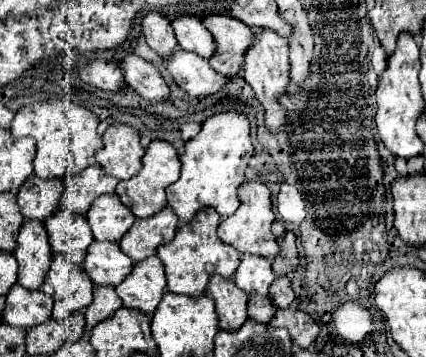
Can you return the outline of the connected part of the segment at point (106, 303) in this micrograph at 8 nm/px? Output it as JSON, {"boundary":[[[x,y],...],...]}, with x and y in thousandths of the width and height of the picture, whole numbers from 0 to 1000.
{"boundary":[[[225,804],[221,843],[202,866],[202,933],[211,933],[221,922],[221,910],[244,899],[249,888],[263,888],[272,877],[272,866],[282,866],[282,860],[286,860],[286,843],[263,804]]]}

